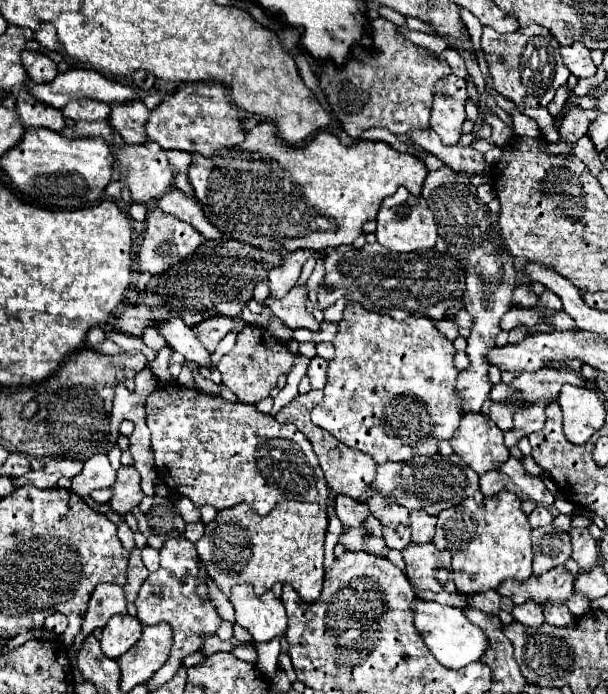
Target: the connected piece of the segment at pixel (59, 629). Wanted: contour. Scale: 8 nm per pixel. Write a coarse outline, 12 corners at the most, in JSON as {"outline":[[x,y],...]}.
{"outline":[[55,612],[45,618],[45,628],[63,634],[67,616]]}

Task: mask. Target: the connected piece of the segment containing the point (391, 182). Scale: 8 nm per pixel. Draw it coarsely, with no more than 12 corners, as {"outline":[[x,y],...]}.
{"outline":[[271,122],[189,182],[229,238],[353,244],[427,168],[385,142],[305,146]]}

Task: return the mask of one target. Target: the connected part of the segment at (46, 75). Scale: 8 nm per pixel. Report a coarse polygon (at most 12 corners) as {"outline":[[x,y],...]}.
{"outline":[[23,50],[33,82],[51,82],[57,64],[35,50]]}

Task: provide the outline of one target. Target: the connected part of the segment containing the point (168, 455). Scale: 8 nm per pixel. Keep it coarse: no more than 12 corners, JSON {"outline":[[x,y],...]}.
{"outline":[[183,386],[145,402],[159,478],[197,508],[329,506],[305,434]]}

